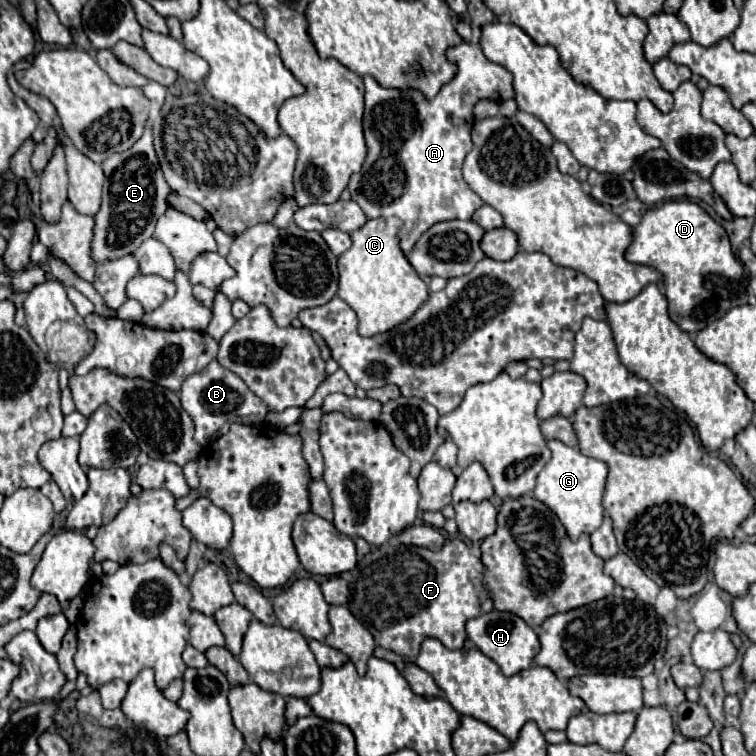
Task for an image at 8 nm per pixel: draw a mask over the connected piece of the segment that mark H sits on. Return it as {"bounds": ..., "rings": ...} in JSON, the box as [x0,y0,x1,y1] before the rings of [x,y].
{"bounds":[466,610,540,676],"rings":[[[492,610],[488,614],[480,614],[478,618],[468,620],[466,632],[468,632],[468,638],[476,644],[476,648],[500,666],[504,676],[512,676],[524,668],[530,668],[534,662],[534,656],[540,652],[540,640],[536,632],[520,616],[510,612]]]}

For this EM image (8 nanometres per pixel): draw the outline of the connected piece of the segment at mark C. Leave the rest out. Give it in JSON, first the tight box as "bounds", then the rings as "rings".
{"bounds":[338,218,428,336],"rings":[[[374,218],[368,220],[360,230],[352,232],[352,248],[338,258],[340,288],[338,296],[348,302],[360,320],[360,336],[376,336],[388,332],[408,318],[428,300],[428,284],[406,260],[398,232],[402,228],[400,218]]]}

